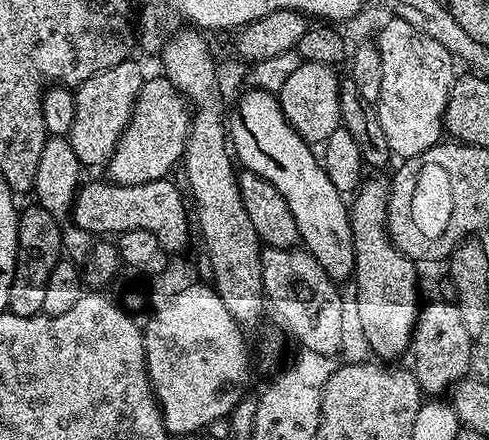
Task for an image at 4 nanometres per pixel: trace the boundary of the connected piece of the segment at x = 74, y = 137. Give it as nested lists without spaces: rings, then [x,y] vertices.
[[[132,58],[125,62],[117,62],[117,66],[109,66],[109,70],[101,70],[101,74],[89,78],[74,89],[75,109],[69,139],[73,153],[81,165],[106,165],[115,153],[117,142],[125,126],[131,121],[135,99],[145,79],[145,72],[139,69],[137,60]]]

